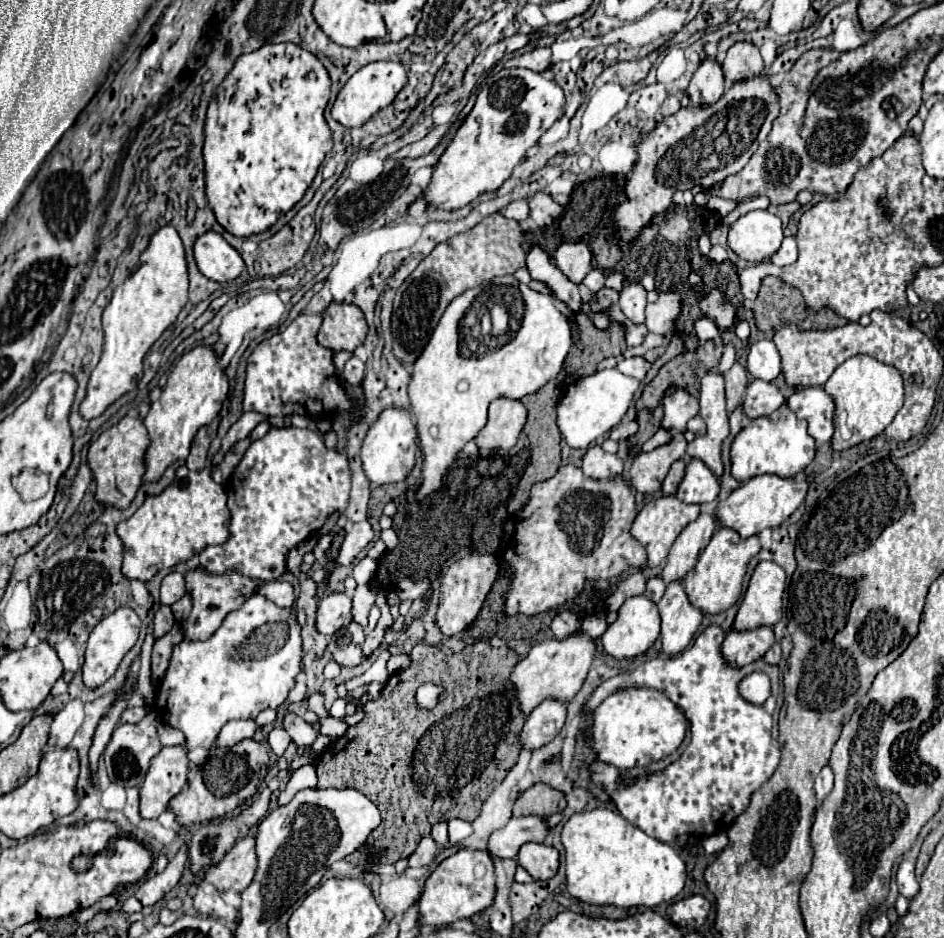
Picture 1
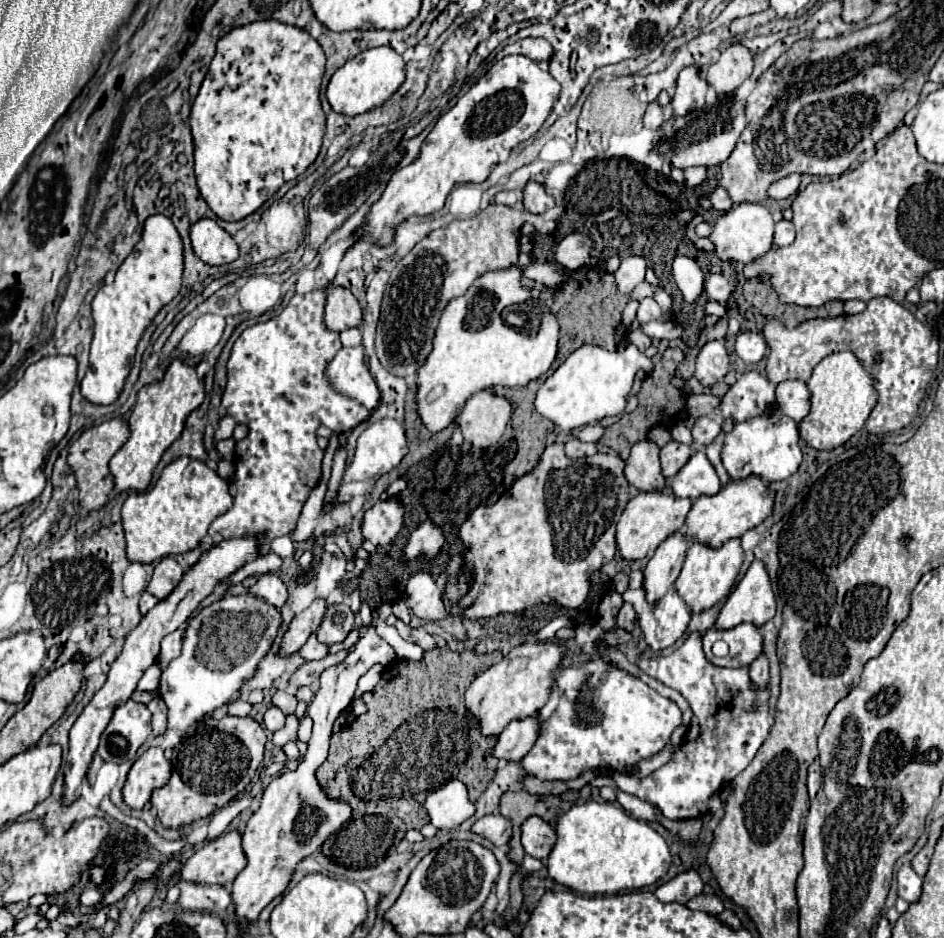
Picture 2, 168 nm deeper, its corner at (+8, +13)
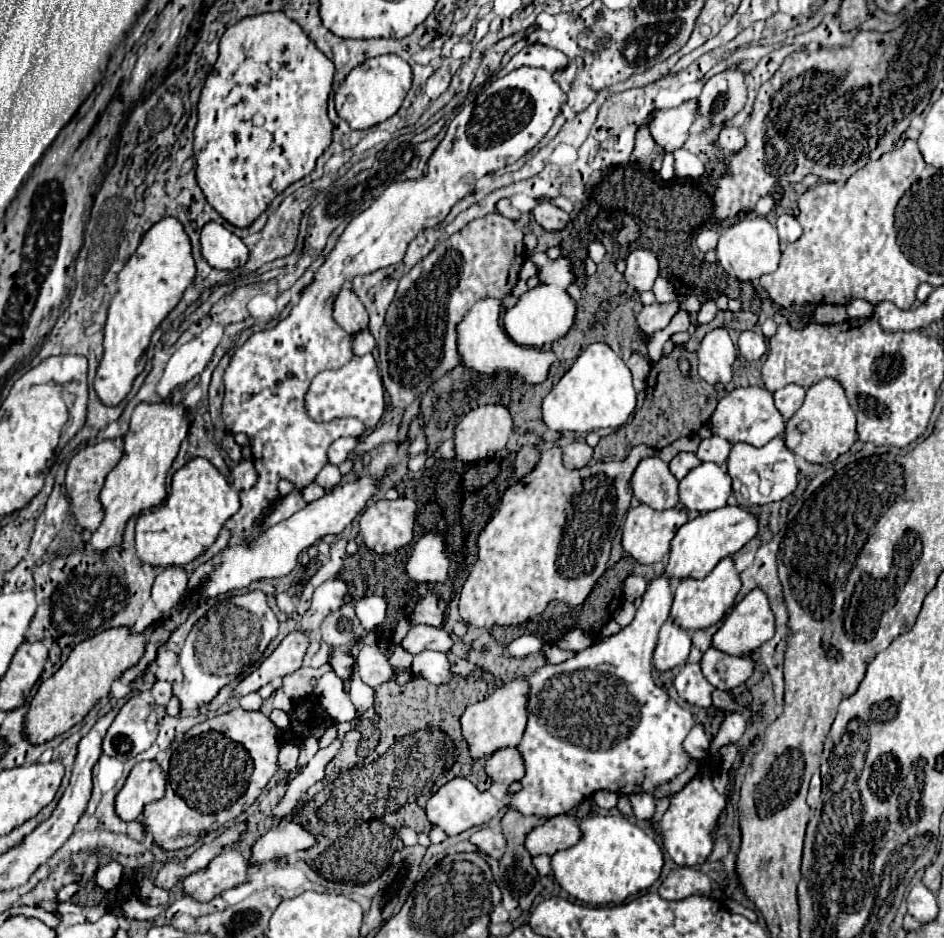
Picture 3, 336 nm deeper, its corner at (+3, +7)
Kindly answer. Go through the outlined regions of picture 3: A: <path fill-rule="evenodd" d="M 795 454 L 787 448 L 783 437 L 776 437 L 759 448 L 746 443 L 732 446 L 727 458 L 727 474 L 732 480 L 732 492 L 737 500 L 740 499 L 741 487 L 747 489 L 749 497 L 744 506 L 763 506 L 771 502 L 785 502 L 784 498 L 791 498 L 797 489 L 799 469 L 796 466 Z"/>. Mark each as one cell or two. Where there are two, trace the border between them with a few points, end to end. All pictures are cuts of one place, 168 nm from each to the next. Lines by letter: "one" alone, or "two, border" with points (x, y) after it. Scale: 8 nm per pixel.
A: one

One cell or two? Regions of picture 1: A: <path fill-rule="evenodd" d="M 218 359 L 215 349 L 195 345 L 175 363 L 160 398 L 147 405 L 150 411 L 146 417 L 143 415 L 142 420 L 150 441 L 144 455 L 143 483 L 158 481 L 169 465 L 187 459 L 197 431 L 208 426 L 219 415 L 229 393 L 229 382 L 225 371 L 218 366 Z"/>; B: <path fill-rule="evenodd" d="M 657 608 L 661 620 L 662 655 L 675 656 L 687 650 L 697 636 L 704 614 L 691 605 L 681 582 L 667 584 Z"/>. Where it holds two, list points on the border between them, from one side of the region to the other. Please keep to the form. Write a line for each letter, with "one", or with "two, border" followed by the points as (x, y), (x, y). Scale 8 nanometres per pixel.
A: one
B: one

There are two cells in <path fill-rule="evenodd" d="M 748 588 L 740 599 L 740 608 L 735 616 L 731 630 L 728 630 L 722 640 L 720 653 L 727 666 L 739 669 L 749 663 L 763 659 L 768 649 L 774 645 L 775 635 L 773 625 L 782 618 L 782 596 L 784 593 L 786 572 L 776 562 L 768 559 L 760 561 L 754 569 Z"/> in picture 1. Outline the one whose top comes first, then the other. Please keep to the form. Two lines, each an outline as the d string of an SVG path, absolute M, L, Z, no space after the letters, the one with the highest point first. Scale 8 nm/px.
M768 559L760 561L753 573L731 627L736 632L773 627L783 618L782 596L787 580L784 569Z
M770 626L741 632L728 630L722 640L720 653L722 653L727 666L739 669L763 659L774 642L775 635L773 627Z

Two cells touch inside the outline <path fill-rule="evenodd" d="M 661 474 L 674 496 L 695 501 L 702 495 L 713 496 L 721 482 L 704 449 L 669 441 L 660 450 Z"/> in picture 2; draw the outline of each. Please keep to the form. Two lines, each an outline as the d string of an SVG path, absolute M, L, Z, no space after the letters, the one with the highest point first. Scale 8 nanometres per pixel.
M676 440L669 441L660 450L659 459L661 462L661 474L664 479L670 479L678 473L682 466L688 462L692 456L694 446L676 442Z
M694 448L688 462L673 478L667 479L674 496L695 501L702 495L713 496L720 491L721 482L704 449Z

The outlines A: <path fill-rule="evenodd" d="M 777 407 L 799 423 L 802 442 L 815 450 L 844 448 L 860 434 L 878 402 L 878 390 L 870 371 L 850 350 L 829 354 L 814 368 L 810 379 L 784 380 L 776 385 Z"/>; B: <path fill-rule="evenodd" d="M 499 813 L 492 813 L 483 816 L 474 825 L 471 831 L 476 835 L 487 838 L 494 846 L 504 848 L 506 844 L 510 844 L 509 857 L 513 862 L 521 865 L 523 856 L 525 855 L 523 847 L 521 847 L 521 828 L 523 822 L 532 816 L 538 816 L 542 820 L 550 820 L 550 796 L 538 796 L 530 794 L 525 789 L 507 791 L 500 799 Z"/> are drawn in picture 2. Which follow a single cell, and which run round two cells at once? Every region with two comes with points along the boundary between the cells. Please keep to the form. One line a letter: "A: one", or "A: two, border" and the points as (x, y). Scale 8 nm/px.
A: two, border (807, 381), (806, 385), (810, 393), (810, 408), (800, 423)
B: two, border (499, 813), (501, 812), (510, 820), (512, 833), (508, 840), (509, 842)

